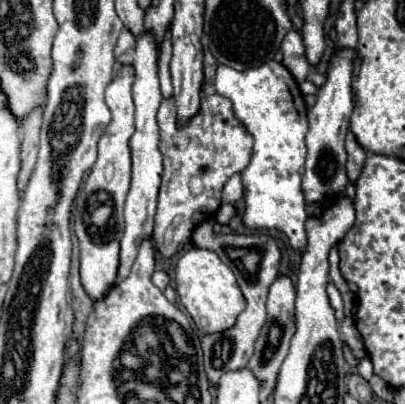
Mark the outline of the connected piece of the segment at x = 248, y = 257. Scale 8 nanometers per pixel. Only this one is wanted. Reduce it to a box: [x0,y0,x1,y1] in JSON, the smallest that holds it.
[192,220,280,386]

